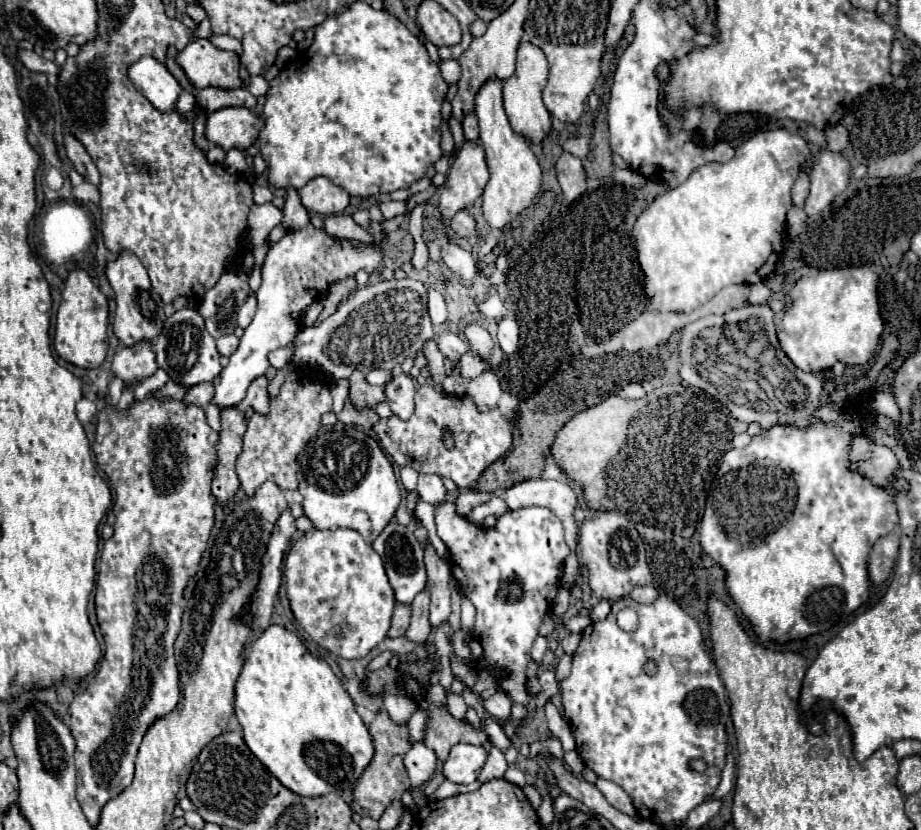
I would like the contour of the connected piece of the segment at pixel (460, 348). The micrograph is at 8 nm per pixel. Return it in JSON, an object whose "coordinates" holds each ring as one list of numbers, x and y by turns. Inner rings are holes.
{"coordinates":[[453,332,441,334,437,344,439,344,441,352,445,354,445,358,449,358,449,360,459,360,461,356,469,354,469,344,461,336,457,336]]}

